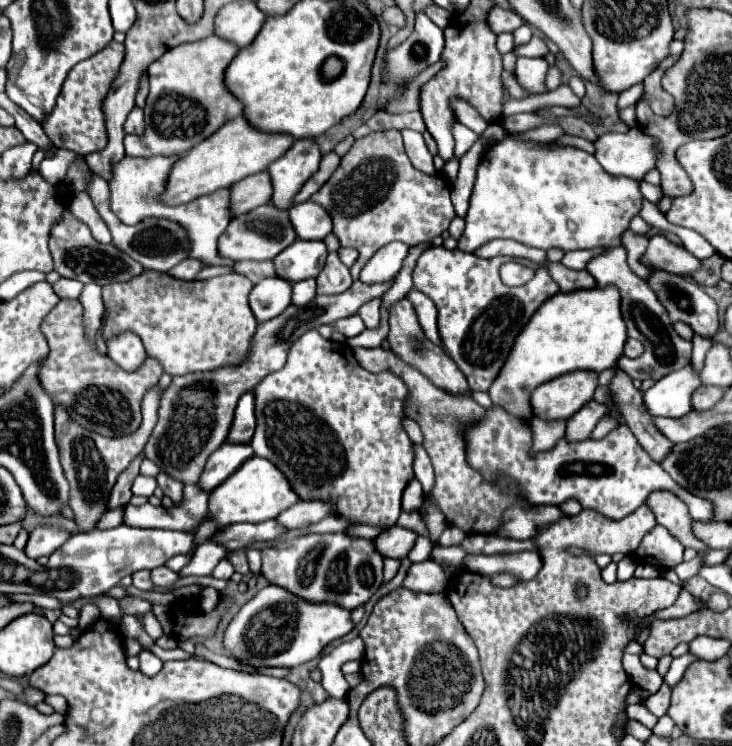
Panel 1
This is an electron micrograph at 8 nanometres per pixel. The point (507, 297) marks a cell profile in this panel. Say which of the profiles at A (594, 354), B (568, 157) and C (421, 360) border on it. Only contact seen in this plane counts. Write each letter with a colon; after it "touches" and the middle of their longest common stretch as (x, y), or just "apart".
A: touches (518, 336)
B: touches (464, 250)
C: touches (460, 371)

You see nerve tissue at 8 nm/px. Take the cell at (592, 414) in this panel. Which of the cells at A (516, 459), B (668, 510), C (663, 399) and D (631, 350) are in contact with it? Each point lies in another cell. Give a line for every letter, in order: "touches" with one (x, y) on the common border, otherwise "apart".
A: touches (575, 440)
B: apart
C: apart
D: apart

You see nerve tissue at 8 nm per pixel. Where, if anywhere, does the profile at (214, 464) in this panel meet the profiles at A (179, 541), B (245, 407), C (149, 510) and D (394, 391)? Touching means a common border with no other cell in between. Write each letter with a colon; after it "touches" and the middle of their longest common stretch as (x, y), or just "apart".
A: apart
B: touches (238, 441)
C: touches (201, 489)
D: touches (252, 447)

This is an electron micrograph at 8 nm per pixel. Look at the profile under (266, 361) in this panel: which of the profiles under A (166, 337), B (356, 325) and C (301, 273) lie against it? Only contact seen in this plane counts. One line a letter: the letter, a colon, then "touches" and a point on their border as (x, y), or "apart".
A: touches (224, 367)
B: touches (344, 318)
C: apart

